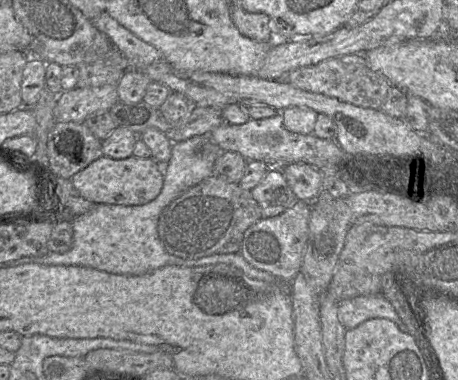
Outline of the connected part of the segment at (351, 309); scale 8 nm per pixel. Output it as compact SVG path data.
M382 293L340 301L338 303L338 317L347 330L369 319L384 318L395 323L400 331L408 332L392 304Z

